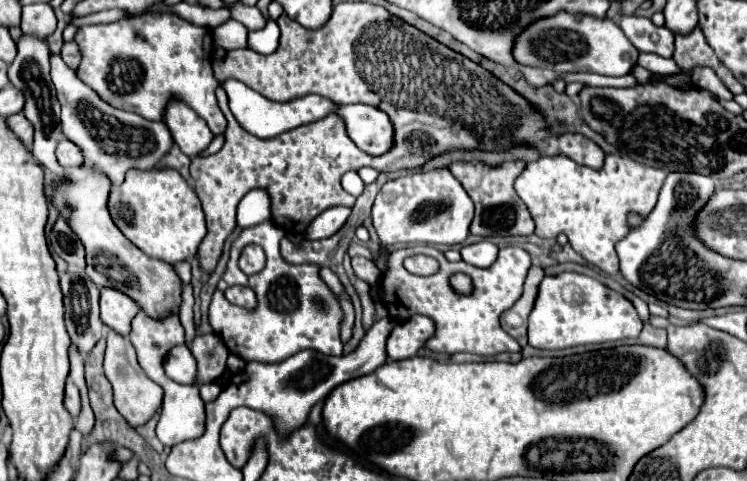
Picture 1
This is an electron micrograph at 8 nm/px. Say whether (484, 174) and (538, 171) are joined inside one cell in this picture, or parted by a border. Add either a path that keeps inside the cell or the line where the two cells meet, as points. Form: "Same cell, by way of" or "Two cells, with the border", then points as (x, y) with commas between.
Two cells, with the border (527, 164), (524, 172), (520, 173), (519, 177), (516, 177), (514, 189), (534, 220), (535, 233)

